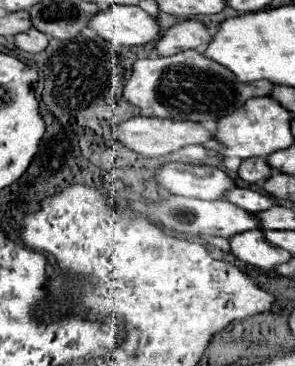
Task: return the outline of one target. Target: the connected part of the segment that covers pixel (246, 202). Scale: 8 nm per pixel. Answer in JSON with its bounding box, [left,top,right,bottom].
[226,187,276,213]

